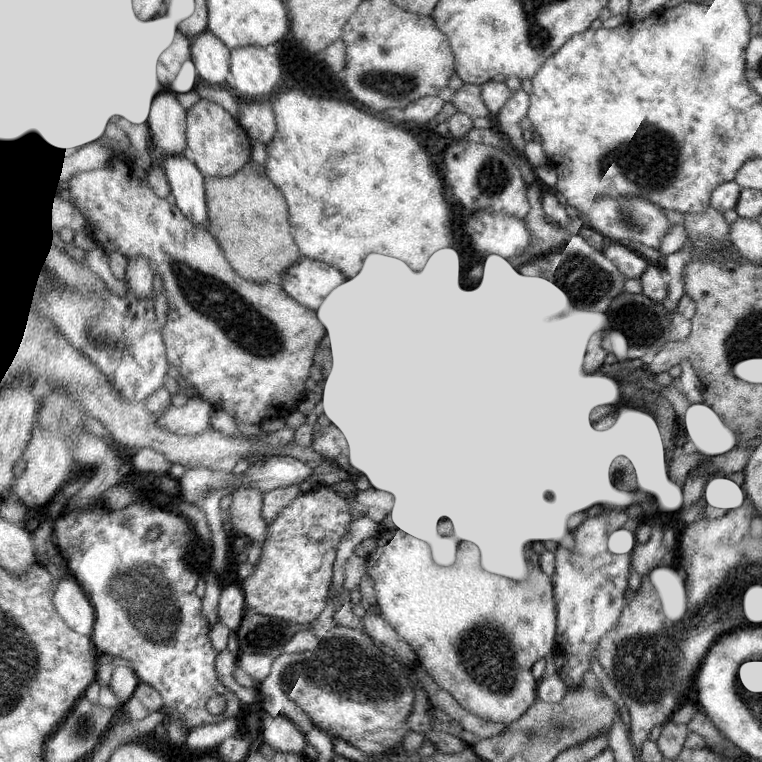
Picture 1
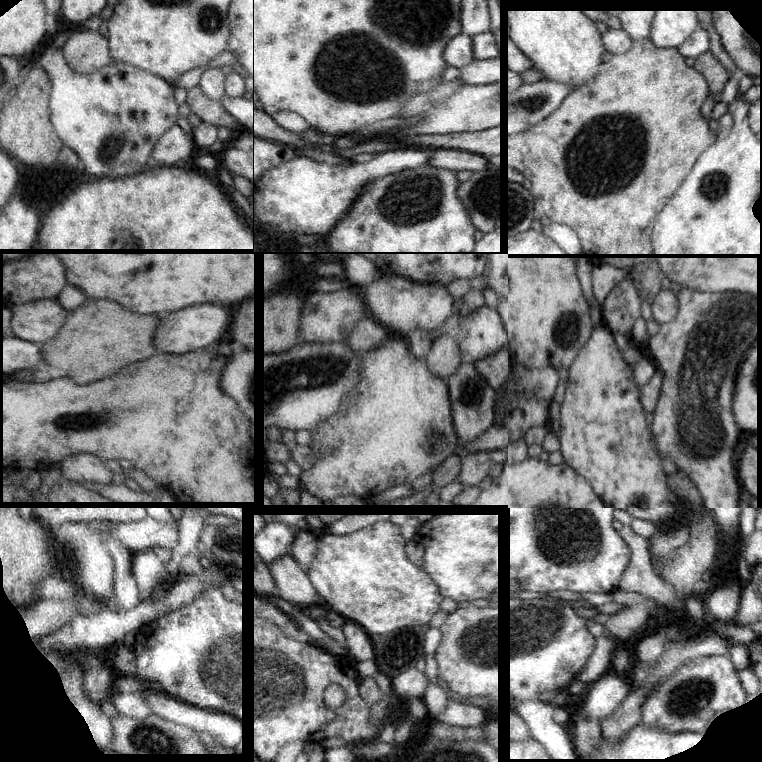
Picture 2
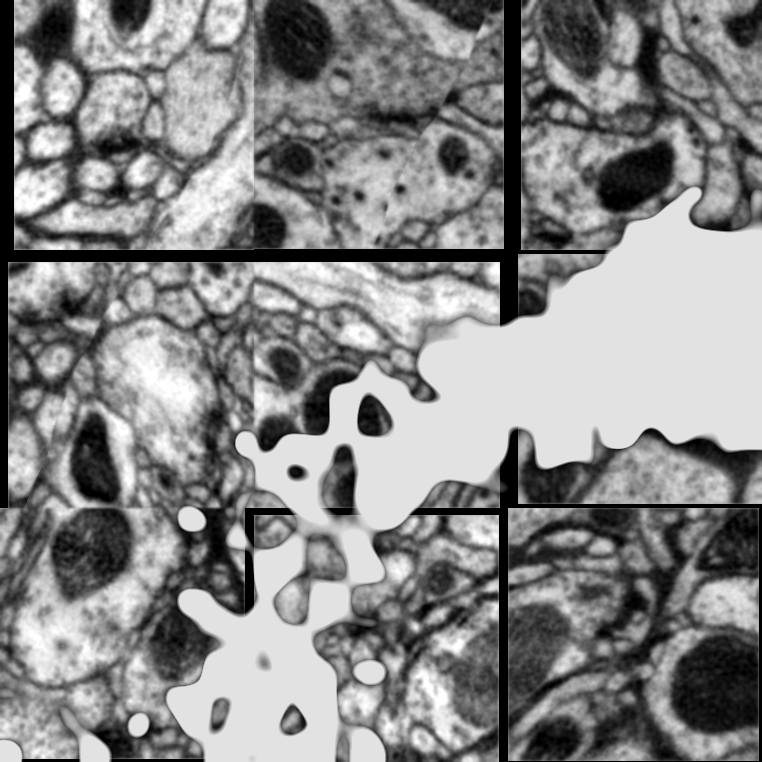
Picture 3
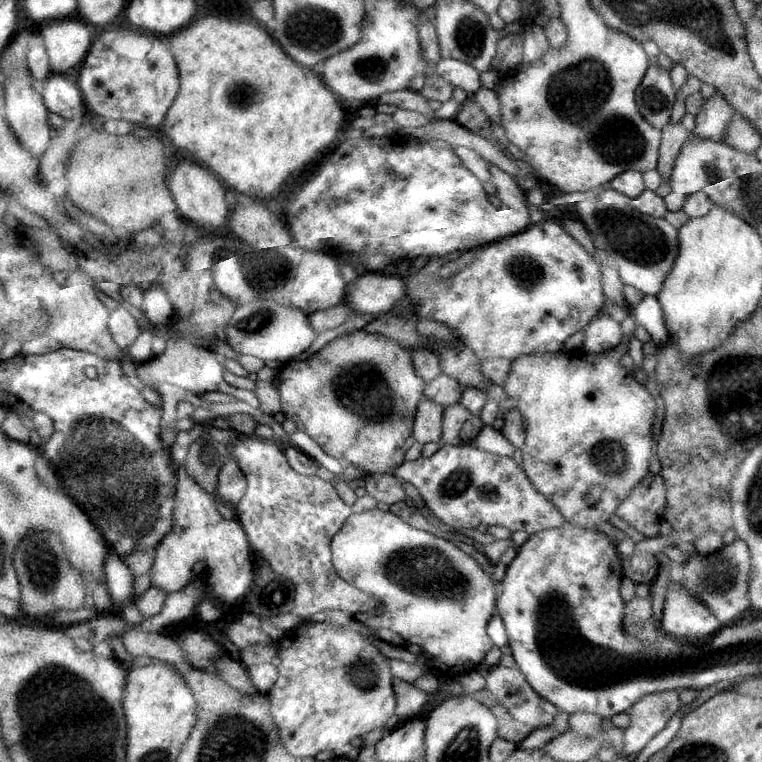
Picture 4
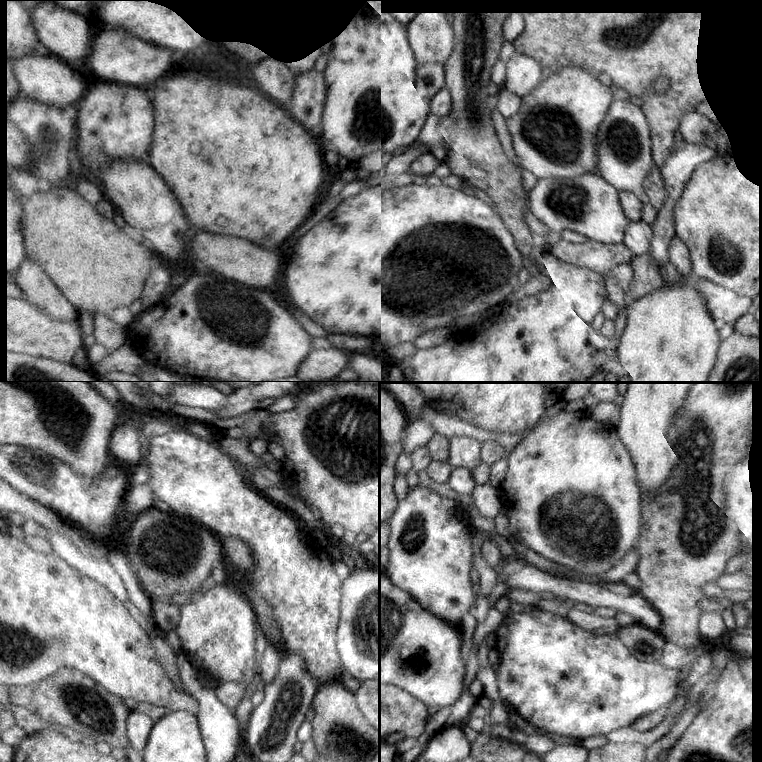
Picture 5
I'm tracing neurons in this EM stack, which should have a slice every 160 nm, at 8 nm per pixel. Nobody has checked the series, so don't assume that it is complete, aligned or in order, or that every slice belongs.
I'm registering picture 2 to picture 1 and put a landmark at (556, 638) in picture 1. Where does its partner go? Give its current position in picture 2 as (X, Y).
(603, 493)

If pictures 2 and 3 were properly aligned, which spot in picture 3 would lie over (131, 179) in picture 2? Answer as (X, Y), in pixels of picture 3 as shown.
(590, 491)

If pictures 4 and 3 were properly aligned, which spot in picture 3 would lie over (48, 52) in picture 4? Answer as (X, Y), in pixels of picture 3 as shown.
(81, 195)

